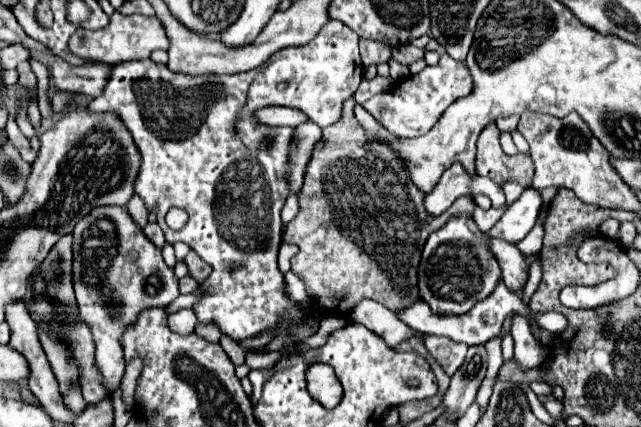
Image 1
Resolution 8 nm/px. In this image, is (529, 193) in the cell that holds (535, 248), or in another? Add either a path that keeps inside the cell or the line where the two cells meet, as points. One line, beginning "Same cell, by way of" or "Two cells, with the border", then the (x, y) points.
Two cells, with the border (516, 245), (521, 240), (524, 240), (528, 233), (533, 229), (538, 215)

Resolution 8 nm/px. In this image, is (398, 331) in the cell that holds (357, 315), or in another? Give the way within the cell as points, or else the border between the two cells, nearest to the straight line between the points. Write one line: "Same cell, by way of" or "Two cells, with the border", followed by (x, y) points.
Same cell, by way of (380, 324)

